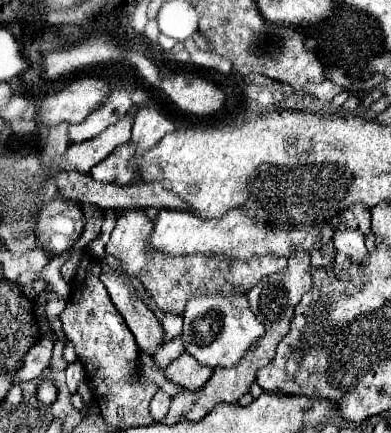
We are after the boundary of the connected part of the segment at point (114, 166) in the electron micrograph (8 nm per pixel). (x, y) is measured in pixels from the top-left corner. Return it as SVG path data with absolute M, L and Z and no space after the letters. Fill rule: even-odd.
M133 142L119 146L111 156L107 156L107 160L103 160L103 162L99 162L91 168L91 176L99 182L109 182L109 184L117 182L119 186L131 184L133 178L135 178L131 164L129 164L133 154L135 154Z

